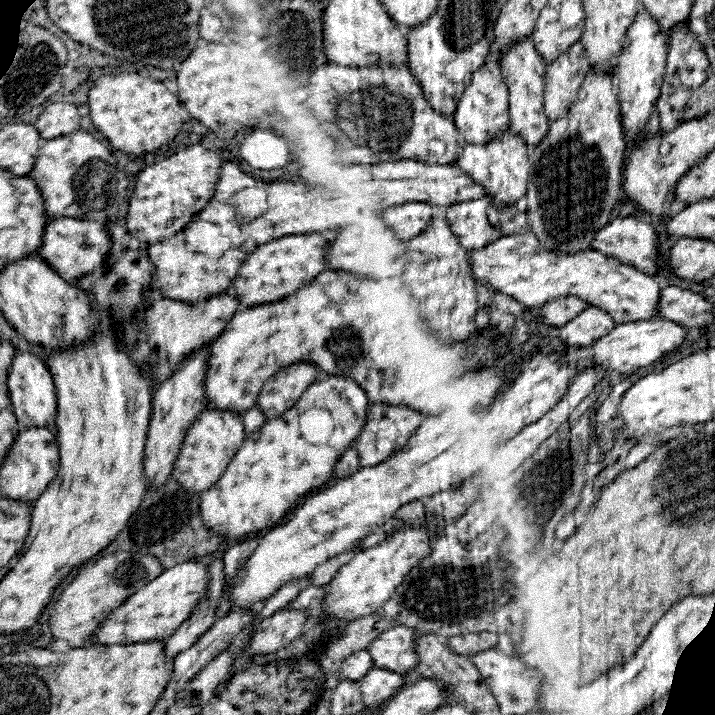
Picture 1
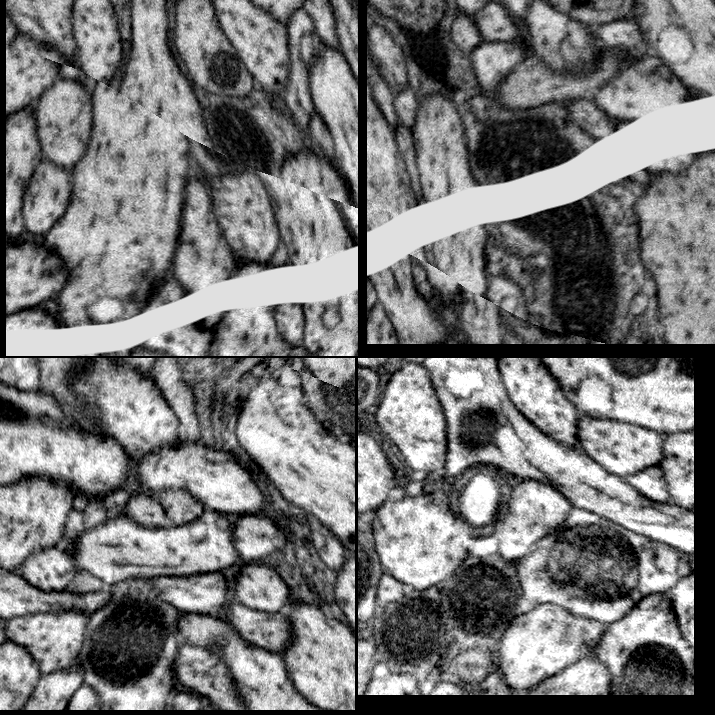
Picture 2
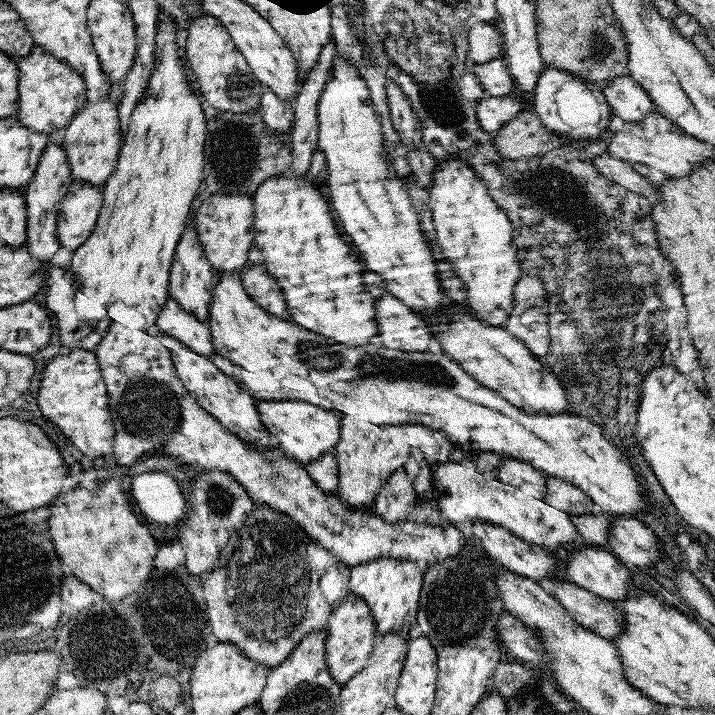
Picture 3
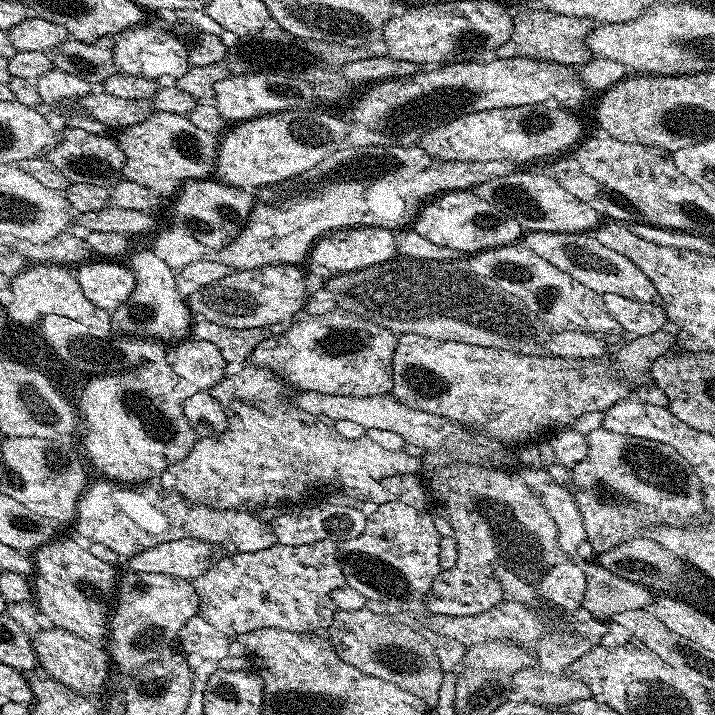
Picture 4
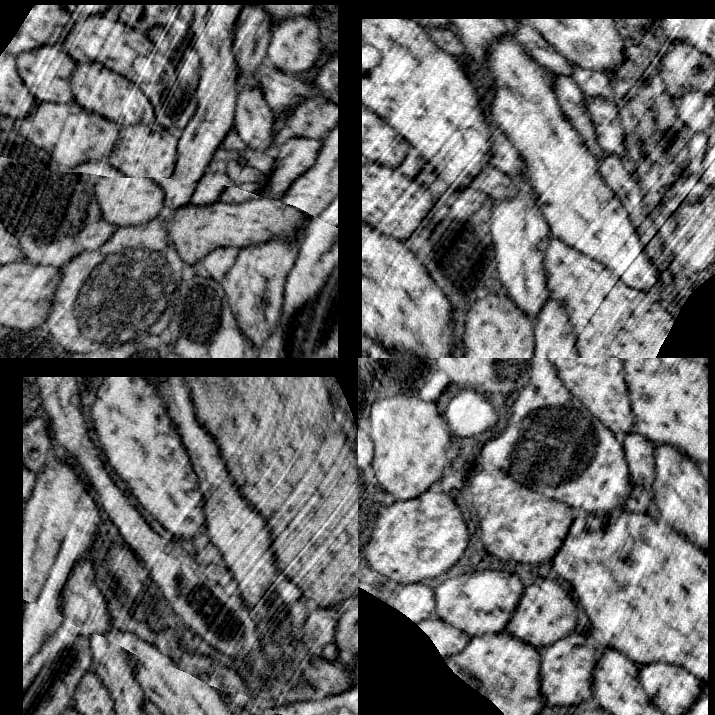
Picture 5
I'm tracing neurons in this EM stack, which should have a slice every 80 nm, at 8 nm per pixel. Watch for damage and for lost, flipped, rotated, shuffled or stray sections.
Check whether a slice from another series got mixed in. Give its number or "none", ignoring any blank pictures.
4

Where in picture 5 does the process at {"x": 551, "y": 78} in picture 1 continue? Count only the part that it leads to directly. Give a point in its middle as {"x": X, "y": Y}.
{"x": 94, "y": 87}

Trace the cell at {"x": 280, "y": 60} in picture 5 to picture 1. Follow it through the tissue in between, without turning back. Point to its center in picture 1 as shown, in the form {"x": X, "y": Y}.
{"x": 692, "y": 259}

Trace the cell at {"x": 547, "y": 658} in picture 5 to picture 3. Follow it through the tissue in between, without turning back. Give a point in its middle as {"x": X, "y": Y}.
{"x": 4, "y": 278}

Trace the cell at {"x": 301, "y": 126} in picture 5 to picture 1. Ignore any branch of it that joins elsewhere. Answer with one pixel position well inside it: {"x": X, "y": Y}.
{"x": 591, "y": 324}

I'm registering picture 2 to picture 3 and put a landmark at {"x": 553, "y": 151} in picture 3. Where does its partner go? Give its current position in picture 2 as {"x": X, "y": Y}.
{"x": 544, "y": 104}

